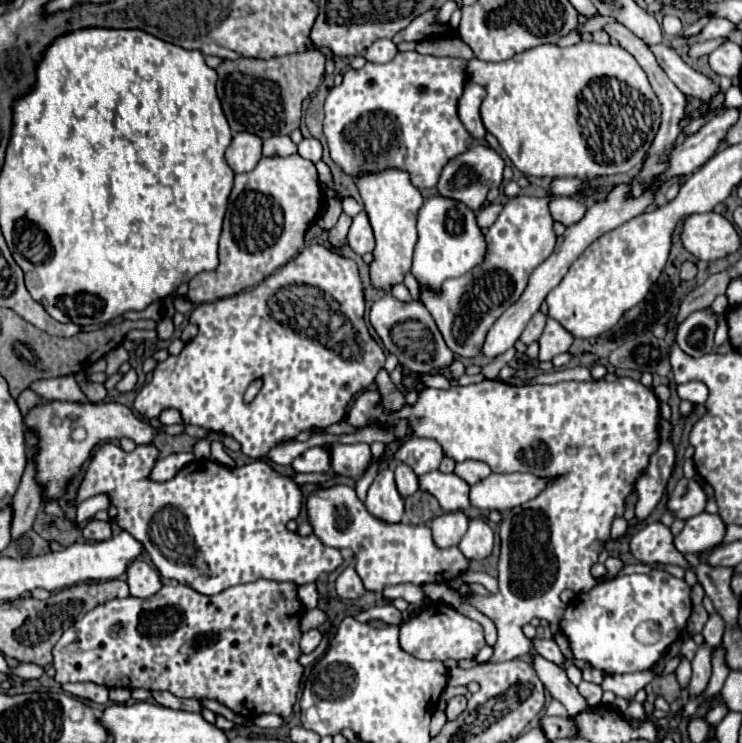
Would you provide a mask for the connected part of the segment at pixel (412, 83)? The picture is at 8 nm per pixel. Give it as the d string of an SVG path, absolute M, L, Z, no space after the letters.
M415 50L399 52L387 64L367 62L361 70L345 72L343 82L335 86L325 100L323 132L327 136L333 162L349 176L385 168L401 168L411 174L411 180L419 190L435 188L445 164L457 154L463 154L473 142L473 136L459 120L457 110L467 78L467 60L423 56Z

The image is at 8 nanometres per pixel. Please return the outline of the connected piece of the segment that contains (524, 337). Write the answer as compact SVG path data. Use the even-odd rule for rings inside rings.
M537 310L535 314L533 314L533 318L529 320L529 324L527 324L527 328L523 330L523 334L521 334L521 342L523 344L531 344L531 342L535 342L535 340L539 340L539 336L541 336L541 332L543 332L543 328L545 328L545 322L547 322L547 314L543 314L541 310Z

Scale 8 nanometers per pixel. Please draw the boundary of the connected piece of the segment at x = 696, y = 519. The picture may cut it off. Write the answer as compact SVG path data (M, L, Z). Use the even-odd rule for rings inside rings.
M701 512L685 520L685 528L675 536L673 544L681 554L697 554L707 548L719 546L725 536L725 524L721 516Z

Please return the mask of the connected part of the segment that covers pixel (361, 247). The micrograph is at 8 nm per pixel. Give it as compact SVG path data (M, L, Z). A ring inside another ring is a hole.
M365 212L357 214L353 218L353 224L349 228L349 236L347 236L347 242L349 242L349 248L363 256L367 252L373 252L375 250L375 236L373 236L373 228L369 224L369 218Z

